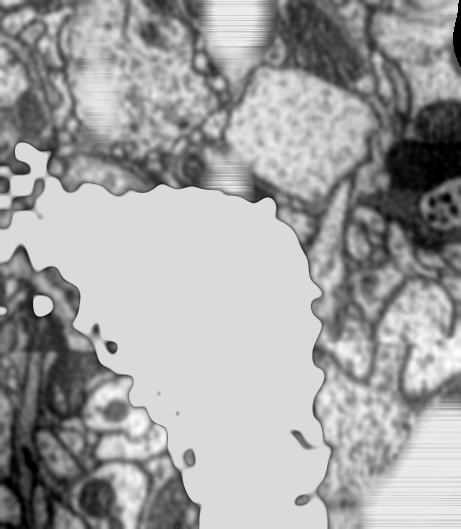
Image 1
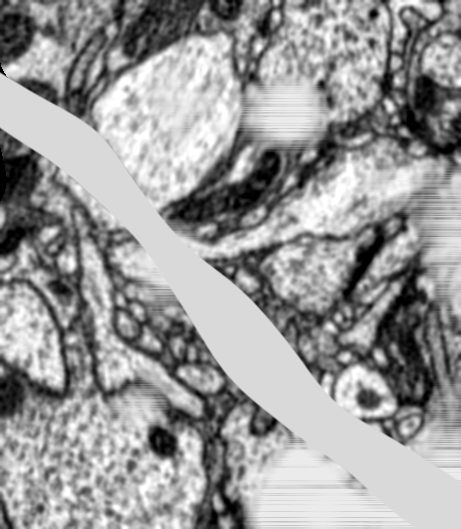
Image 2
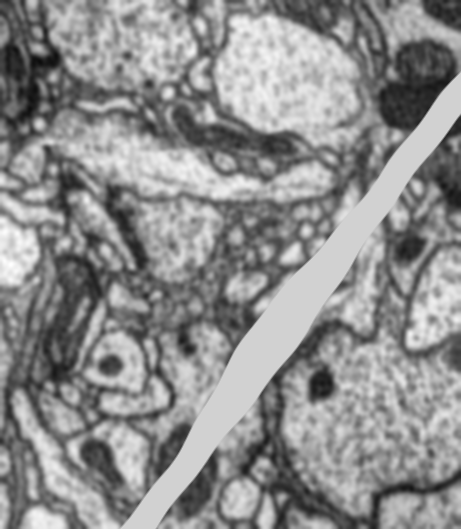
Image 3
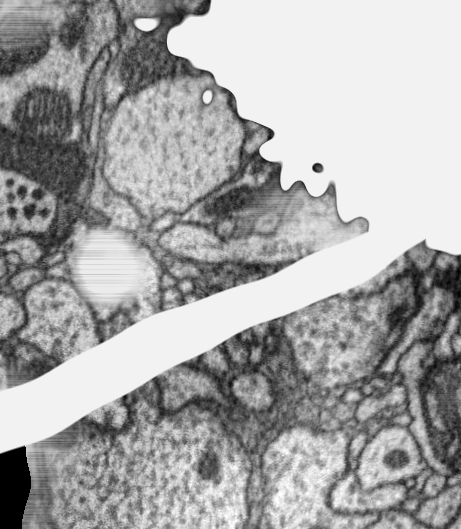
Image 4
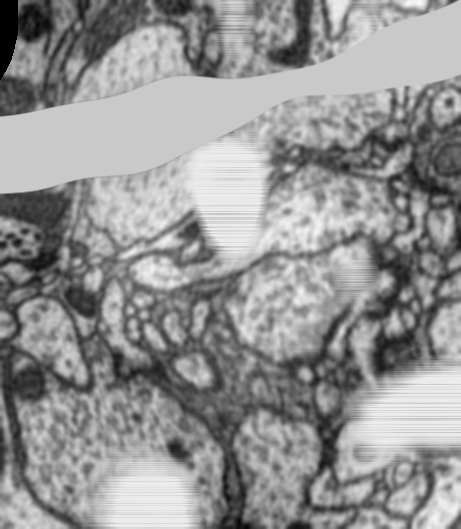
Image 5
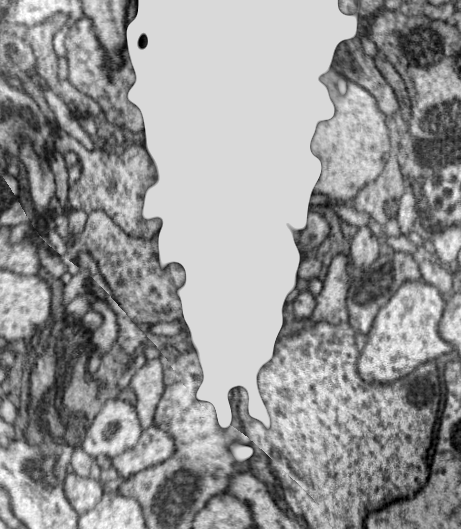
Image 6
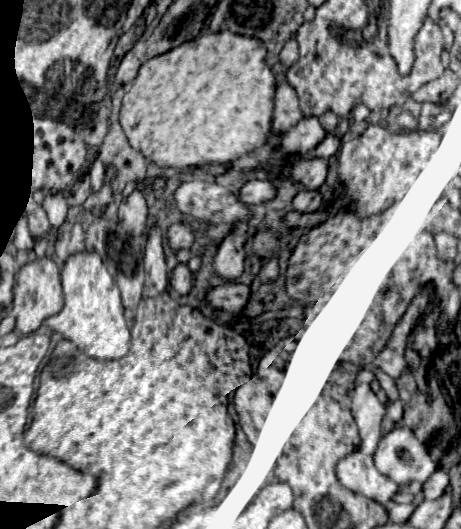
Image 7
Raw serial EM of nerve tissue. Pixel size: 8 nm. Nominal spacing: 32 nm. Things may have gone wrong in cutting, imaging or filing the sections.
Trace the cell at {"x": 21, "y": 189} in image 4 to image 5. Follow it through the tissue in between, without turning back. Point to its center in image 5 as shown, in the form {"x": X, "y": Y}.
{"x": 3, "y": 240}

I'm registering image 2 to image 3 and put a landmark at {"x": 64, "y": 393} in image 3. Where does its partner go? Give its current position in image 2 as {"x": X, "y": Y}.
{"x": 414, "y": 425}

